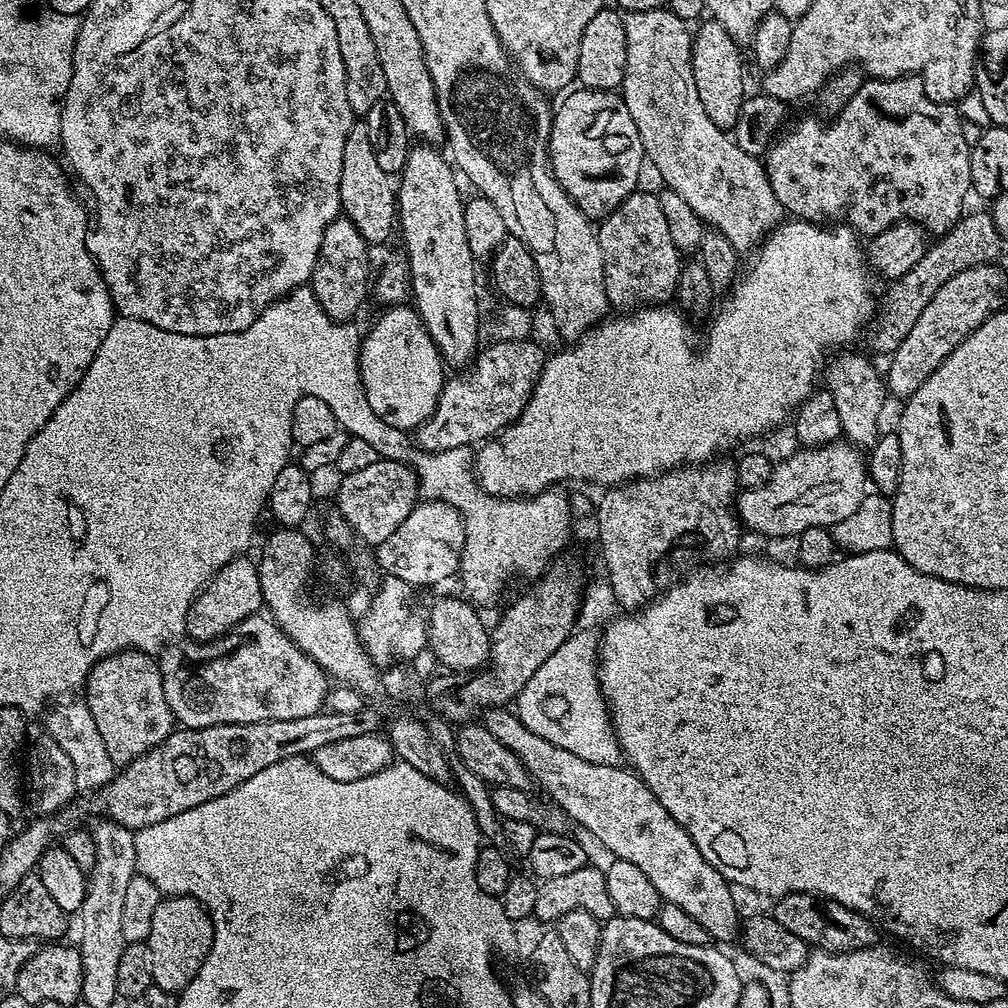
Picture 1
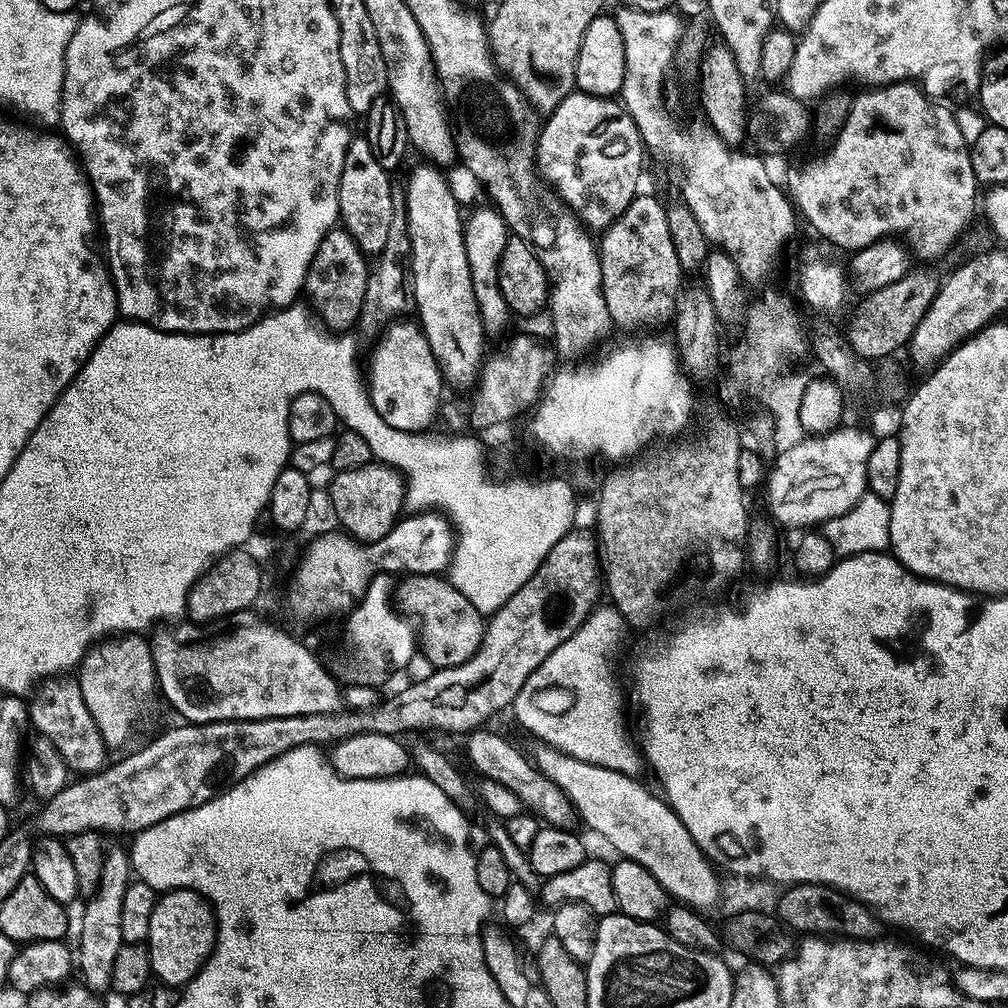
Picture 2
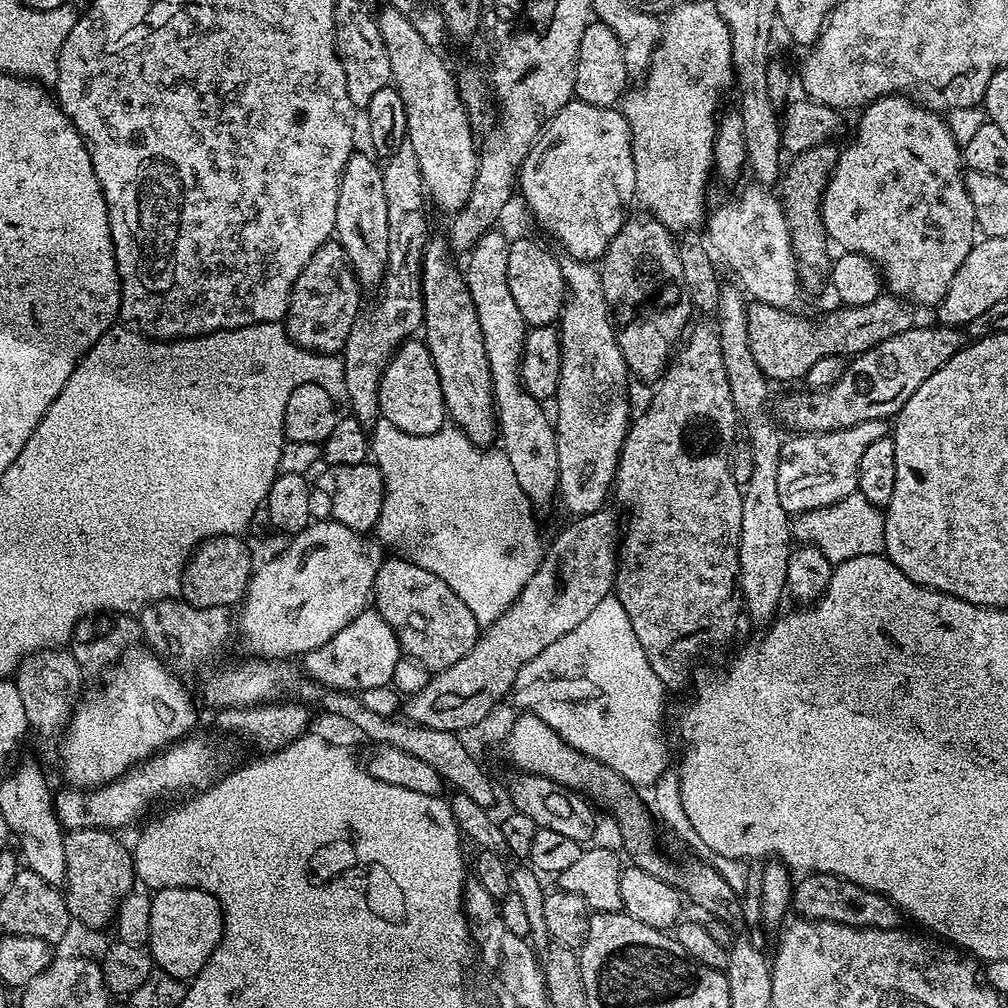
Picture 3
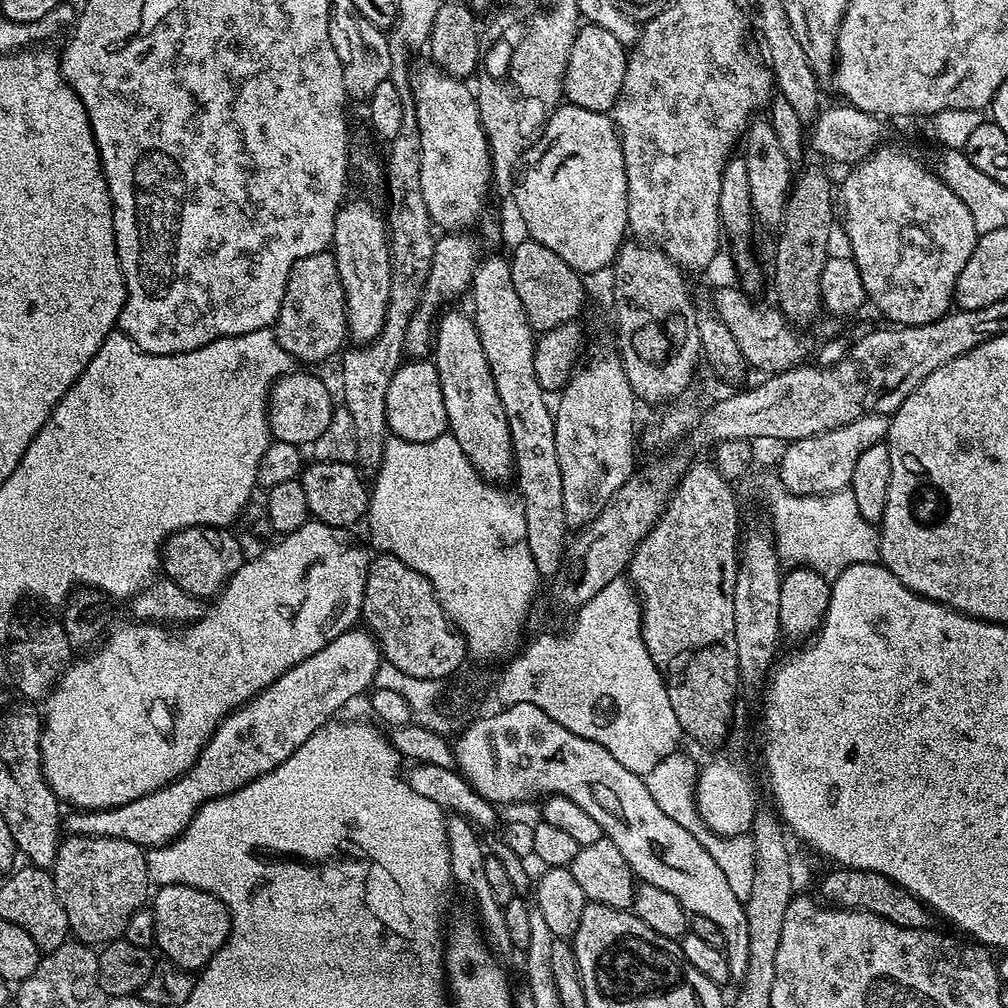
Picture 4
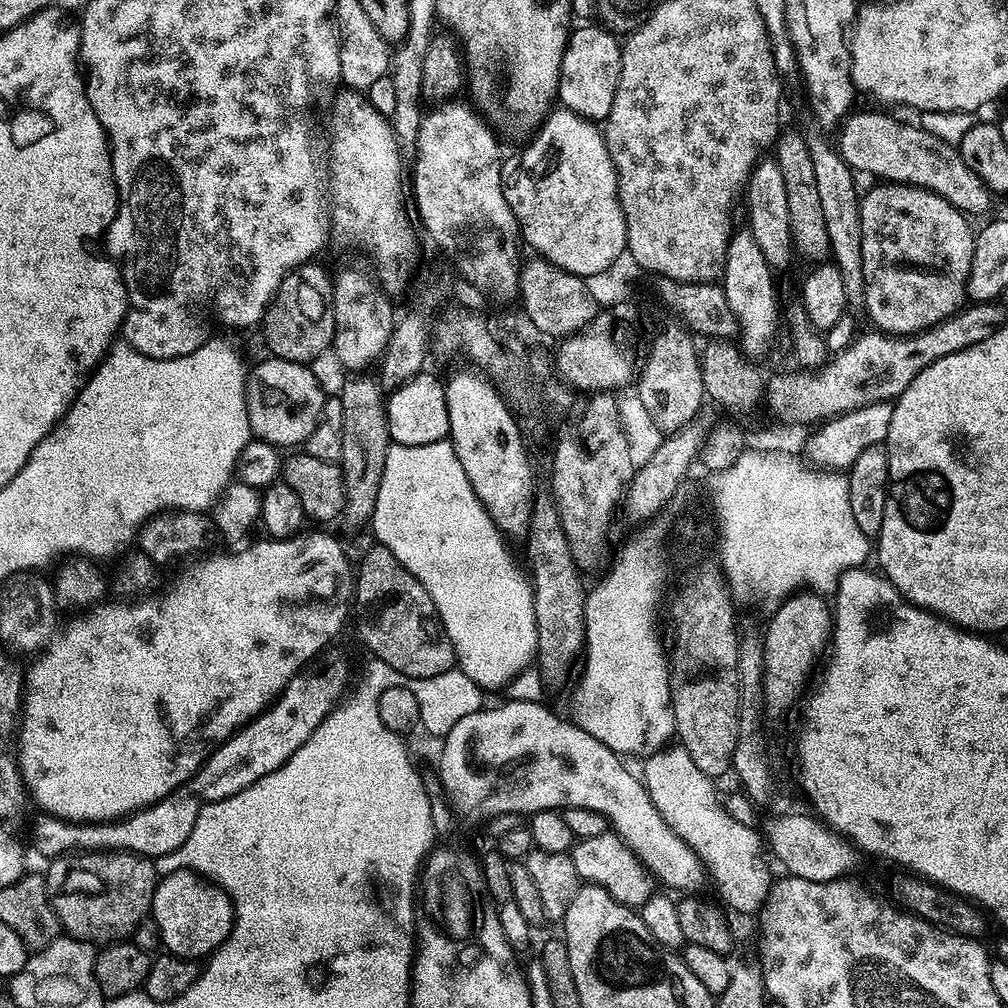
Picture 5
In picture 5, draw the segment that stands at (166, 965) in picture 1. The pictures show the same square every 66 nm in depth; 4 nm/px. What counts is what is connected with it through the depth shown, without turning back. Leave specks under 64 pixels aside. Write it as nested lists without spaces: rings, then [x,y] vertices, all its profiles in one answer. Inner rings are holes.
[[[187,870],[157,879],[150,917],[160,931],[161,945],[171,955],[194,961],[207,958],[216,951],[230,934],[234,919],[231,898],[215,884]]]

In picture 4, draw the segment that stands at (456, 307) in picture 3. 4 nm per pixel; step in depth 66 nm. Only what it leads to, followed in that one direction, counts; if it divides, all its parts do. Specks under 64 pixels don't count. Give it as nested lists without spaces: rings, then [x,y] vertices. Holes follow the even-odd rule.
[[[445,311],[434,328],[434,363],[442,386],[442,402],[446,406],[447,431],[462,446],[462,454],[474,465],[476,471],[488,482],[504,482],[513,475],[510,426],[506,422],[506,410],[502,410],[502,398],[498,386],[494,386],[494,374],[482,354],[482,342],[478,338],[476,323],[471,315]]]

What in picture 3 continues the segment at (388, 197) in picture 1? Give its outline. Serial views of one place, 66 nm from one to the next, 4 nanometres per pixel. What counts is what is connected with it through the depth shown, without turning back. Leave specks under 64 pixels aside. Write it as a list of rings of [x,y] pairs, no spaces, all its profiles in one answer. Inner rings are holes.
[[[353,154],[346,162],[341,185],[338,186],[334,238],[340,243],[342,250],[346,250],[346,258],[361,289],[376,290],[383,284],[386,274],[390,233],[386,223],[386,194],[382,191],[381,165],[371,155],[368,156]]]

